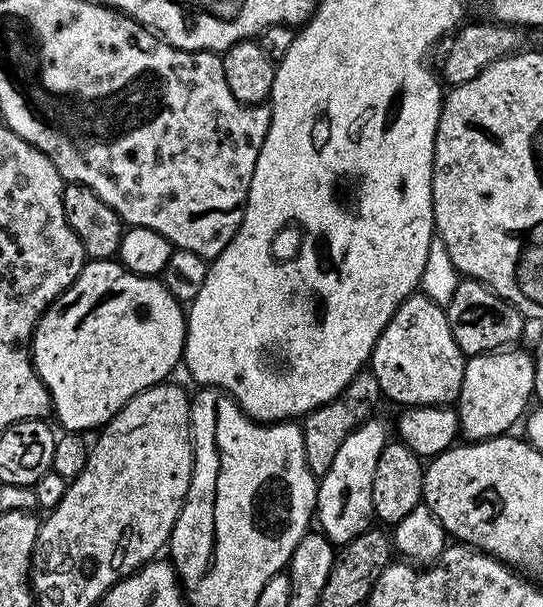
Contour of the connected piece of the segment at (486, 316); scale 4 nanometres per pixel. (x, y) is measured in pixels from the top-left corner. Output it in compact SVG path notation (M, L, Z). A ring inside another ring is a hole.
M463 278L451 303L444 310L452 329L452 337L456 337L456 345L460 345L463 355L467 357L509 348L517 344L514 342L522 335L524 317L521 313L475 279Z

